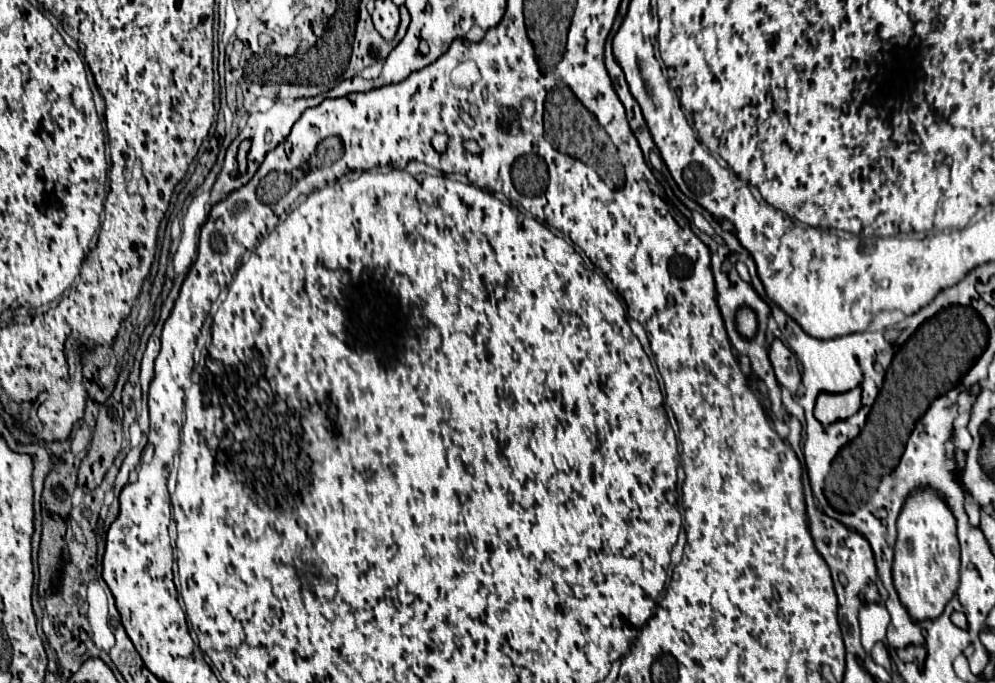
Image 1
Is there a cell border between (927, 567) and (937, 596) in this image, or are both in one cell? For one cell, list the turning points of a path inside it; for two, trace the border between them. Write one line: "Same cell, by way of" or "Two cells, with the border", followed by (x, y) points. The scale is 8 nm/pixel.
Same cell, by way of (926, 584)

